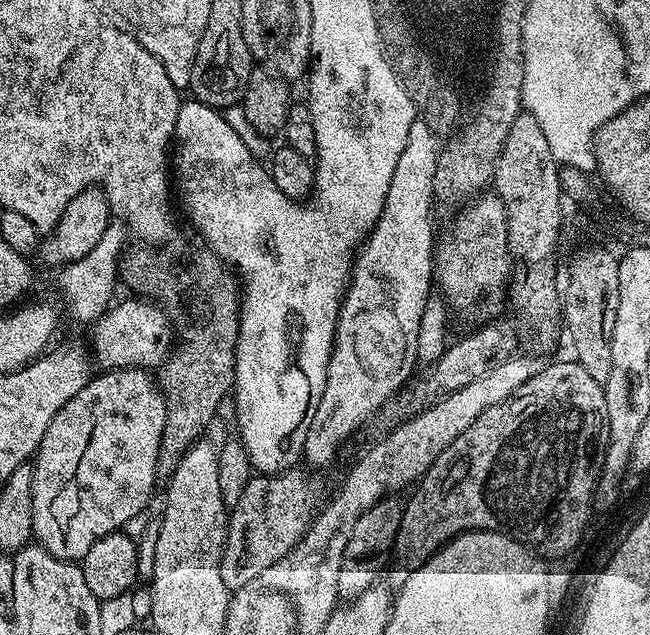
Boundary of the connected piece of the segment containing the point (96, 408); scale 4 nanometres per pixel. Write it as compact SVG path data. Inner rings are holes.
M118 368L104 370L93 375L87 386L78 390L58 414L54 414L54 422L46 426L46 434L40 443L40 449L36 451L32 473L34 474L34 526L32 534L35 543L42 545L47 552L54 554L59 560L80 562L87 551L104 535L118 532L130 518L140 516L143 508L152 500L152 491L156 488L156 476L160 467L160 447L162 446L162 432L166 426L166 402L164 393L160 391L157 381L152 380L147 371L142 368ZM68 440L84 440L86 444L86 474L92 472L92 494L94 500L98 500L100 508L94 508L94 526L84 524L84 540L74 540L74 548L64 548L64 540L60 534L60 526L54 524L50 514L50 504L46 504L46 492L48 492L48 480L50 472L56 460L56 448L62 446L62 442Z

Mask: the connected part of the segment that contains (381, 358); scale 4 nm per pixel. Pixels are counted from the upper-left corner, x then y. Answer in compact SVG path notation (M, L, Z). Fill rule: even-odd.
M417 118L410 126L410 138L406 138L406 150L402 150L402 158L398 158L398 166L394 168L394 178L390 180L390 190L386 196L384 209L378 222L372 227L372 233L360 245L354 256L348 287L344 293L344 301L340 303L340 315L336 318L336 337L332 343L330 366L326 376L326 390L322 394L322 402L318 402L318 411L314 413L314 422L310 422L310 431L306 433L306 446L303 459L312 464L328 464L340 452L340 447L375 414L383 409L413 379L412 371L418 368L418 322L422 322L424 302L434 288L434 236L432 240L432 204L434 205L434 170L442 151L438 134L425 120Z

